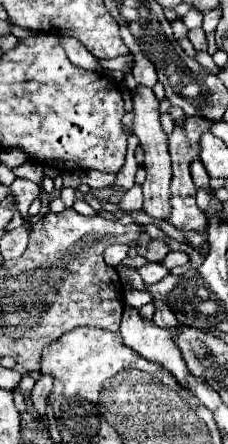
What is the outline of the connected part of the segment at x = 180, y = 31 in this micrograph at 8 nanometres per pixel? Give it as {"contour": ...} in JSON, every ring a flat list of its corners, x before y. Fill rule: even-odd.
{"contour":[[177,17,177,19,171,23,171,27,173,27,173,31,175,31,175,39,177,39,179,45,185,49,185,53,189,53,191,57,195,57,195,49,193,49,193,45,191,45,191,41,187,39,187,27,185,27,185,23,181,21,181,17]]}

